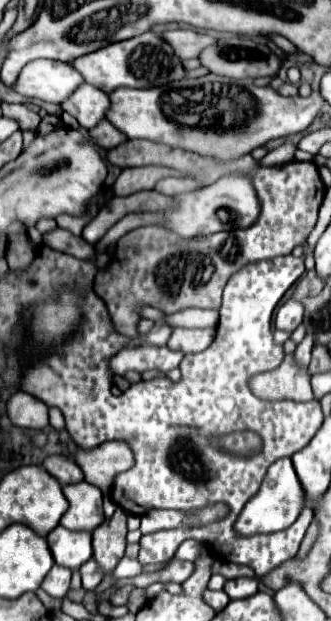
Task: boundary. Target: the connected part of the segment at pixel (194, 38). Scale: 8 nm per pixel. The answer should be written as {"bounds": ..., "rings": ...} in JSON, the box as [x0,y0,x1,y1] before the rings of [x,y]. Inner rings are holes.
{"bounds":[161,30,215,60],"rings":[[[167,30],[161,34],[161,38],[173,48],[175,56],[179,56],[181,60],[187,58],[195,58],[199,54],[199,50],[203,50],[203,46],[211,46],[211,42],[215,42],[213,36],[197,32],[197,30]]]}

